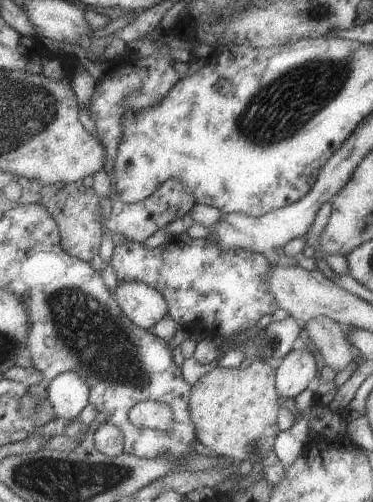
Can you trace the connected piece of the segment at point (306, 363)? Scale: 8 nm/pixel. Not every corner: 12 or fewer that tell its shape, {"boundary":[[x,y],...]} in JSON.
{"boundary":[[301,343],[278,371],[285,405],[311,389],[317,363]]}

